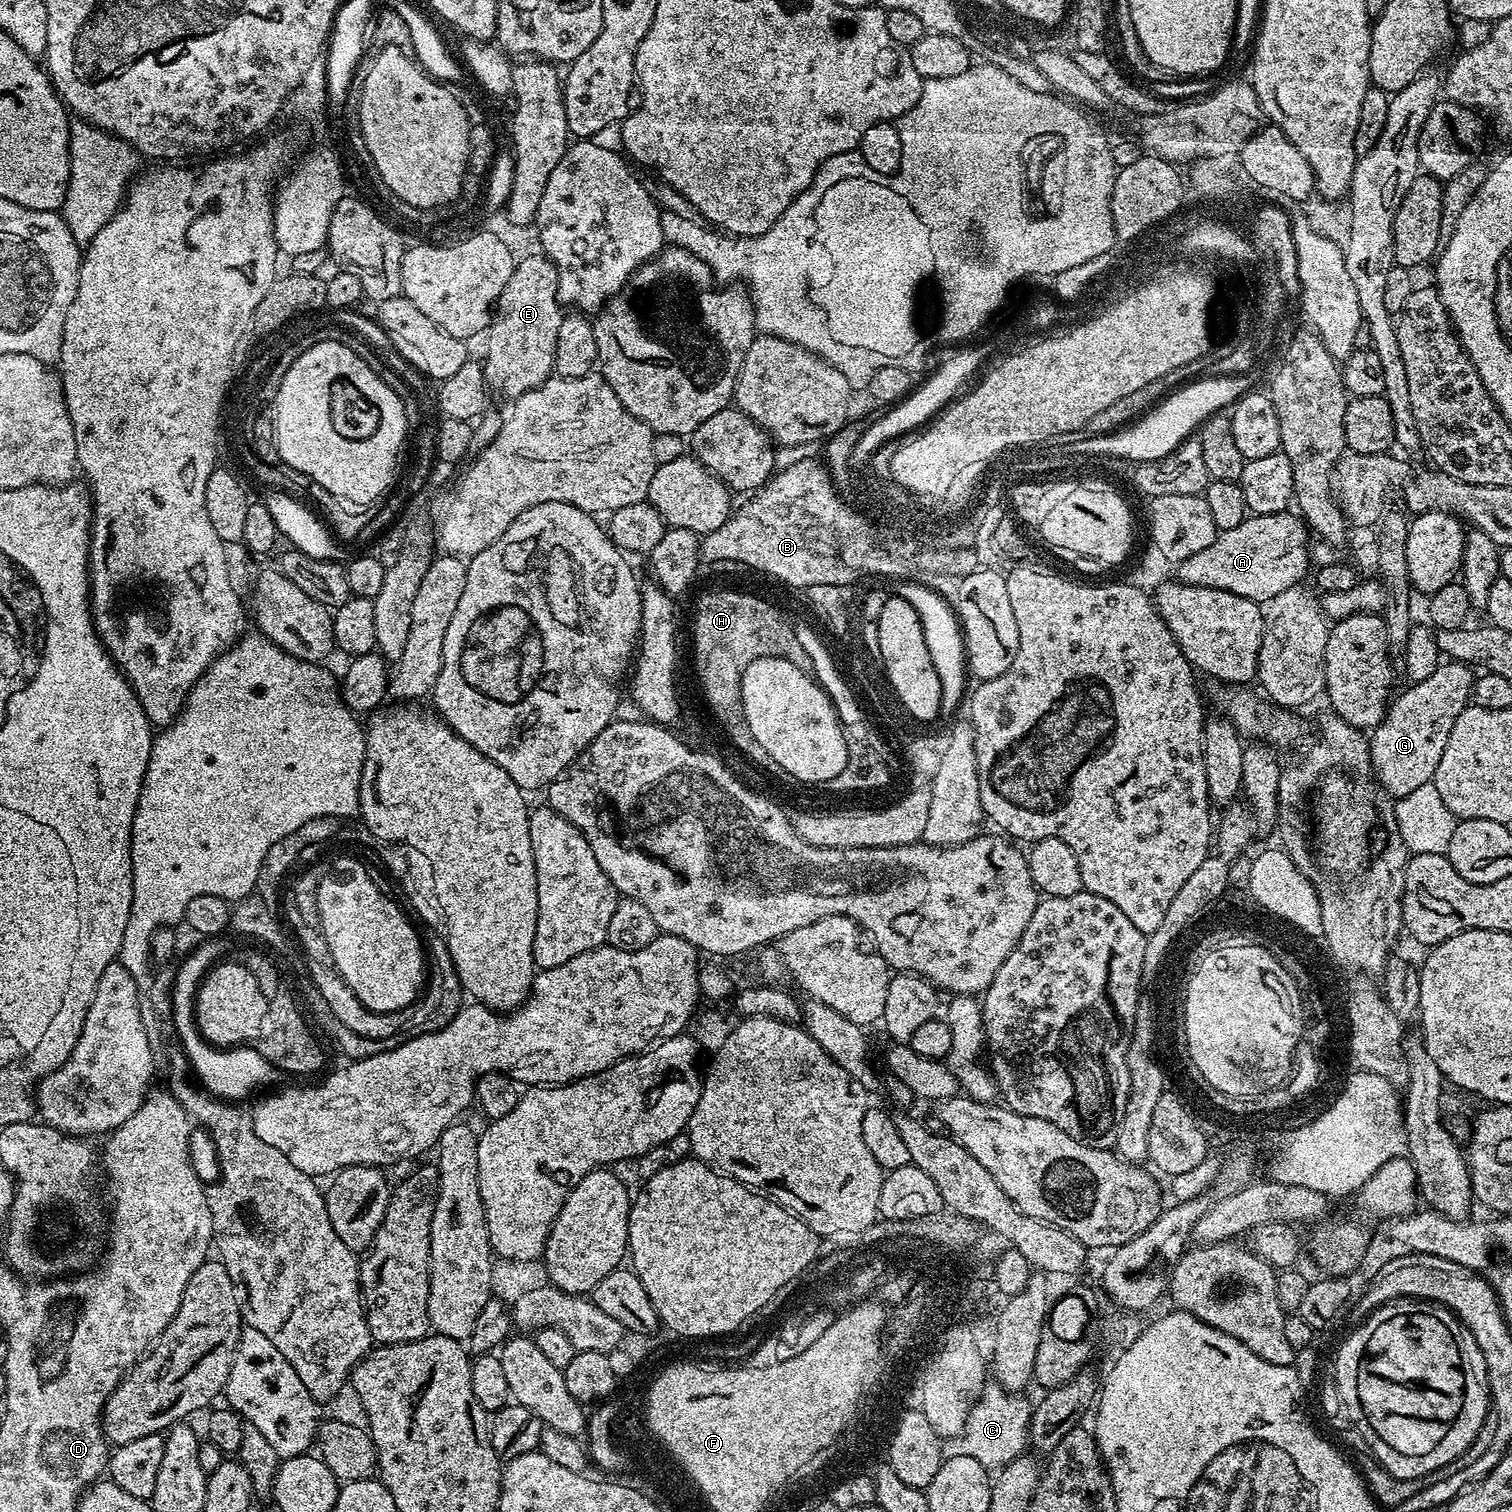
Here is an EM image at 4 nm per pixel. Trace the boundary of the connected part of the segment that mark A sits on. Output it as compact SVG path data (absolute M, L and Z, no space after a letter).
M1291 511L1265 516L1249 515L1234 530L1217 532L1206 550L1175 565L1179 583L1226 590L1242 598L1267 602L1282 590L1295 588L1310 571L1310 532L1303 519Z

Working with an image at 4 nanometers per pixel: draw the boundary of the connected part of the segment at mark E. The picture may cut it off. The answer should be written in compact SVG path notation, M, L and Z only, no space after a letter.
M524 256L516 260L516 269L510 274L510 282L502 290L500 299L494 305L491 324L486 329L488 353L482 356L484 377L489 393L505 396L508 402L517 400L522 394L546 382L554 372L554 354L558 342L558 326L562 326L565 313L558 298L558 270L547 256Z

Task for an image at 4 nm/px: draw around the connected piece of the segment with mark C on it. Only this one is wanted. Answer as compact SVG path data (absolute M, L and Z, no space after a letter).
M995 1382L989 1383L972 1405L964 1432L951 1441L951 1455L975 1458L989 1470L999 1470L1014 1458L1025 1455L1030 1444L1028 1427L1032 1421L1033 1405L1027 1404L1023 1398L1023 1395L1008 1392Z

